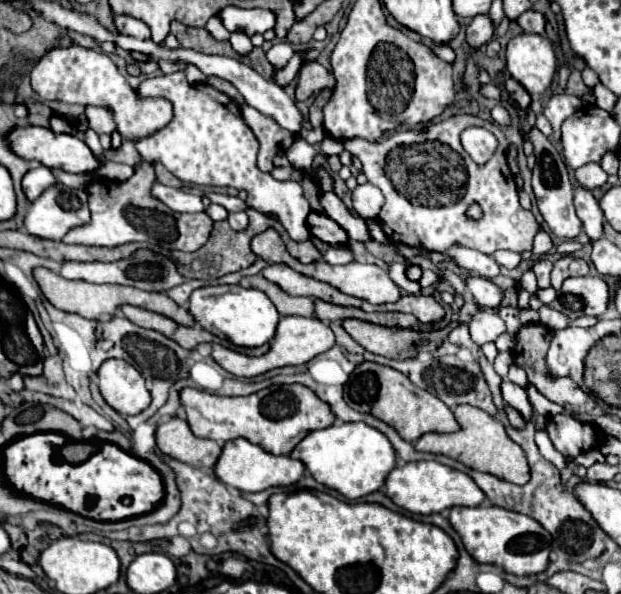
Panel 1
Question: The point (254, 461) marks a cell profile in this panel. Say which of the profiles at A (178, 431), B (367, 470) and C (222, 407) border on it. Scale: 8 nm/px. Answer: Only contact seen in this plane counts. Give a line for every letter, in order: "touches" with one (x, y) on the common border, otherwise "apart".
A: touches (218, 457)
B: touches (301, 461)
C: touches (257, 444)

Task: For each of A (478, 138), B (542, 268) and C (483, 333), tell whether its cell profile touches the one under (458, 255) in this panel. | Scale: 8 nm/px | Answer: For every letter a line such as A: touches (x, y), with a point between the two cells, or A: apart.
A: apart
B: apart
C: apart

